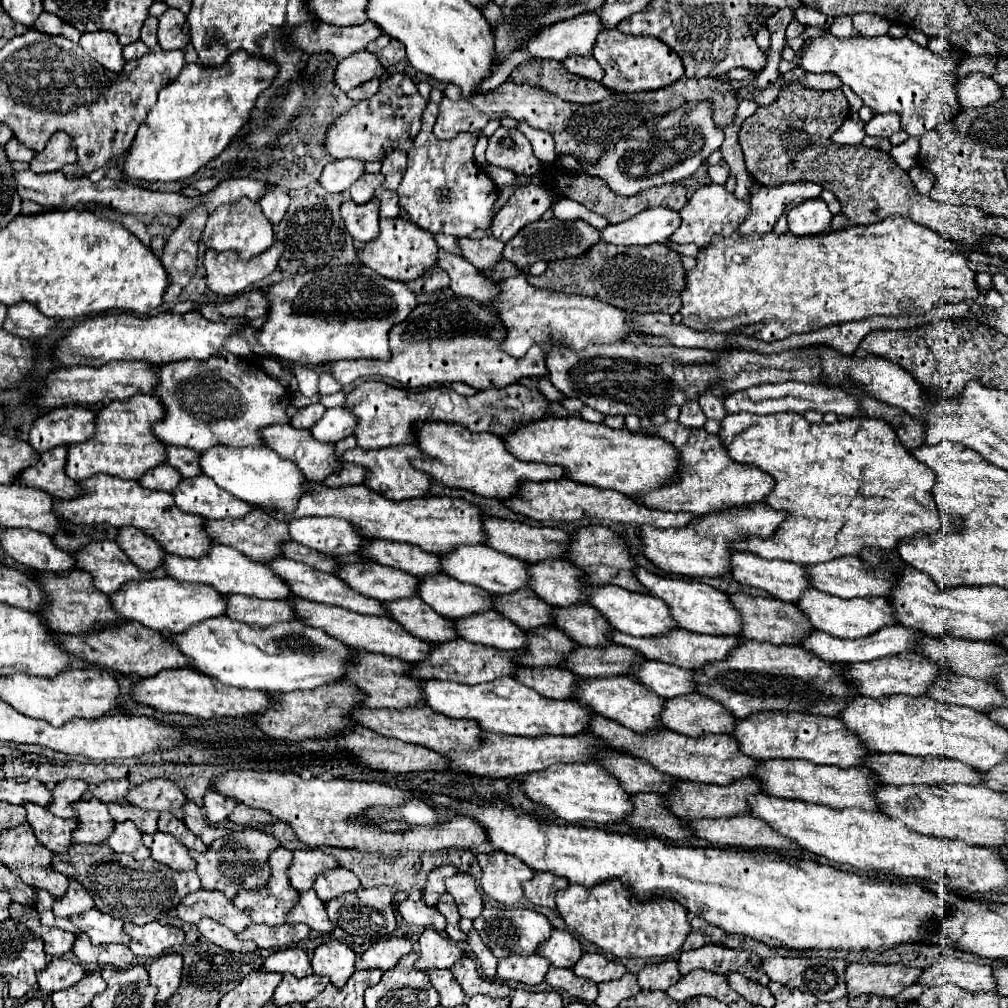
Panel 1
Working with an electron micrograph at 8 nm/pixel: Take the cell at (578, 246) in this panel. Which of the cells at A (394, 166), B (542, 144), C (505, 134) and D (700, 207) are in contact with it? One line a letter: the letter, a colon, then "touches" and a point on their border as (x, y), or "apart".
A: apart
B: apart
C: apart
D: apart

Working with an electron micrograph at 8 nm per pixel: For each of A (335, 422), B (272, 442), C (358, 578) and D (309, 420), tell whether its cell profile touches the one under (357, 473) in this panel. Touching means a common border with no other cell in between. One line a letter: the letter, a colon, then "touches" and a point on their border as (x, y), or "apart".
A: apart
B: touches (333, 472)
C: apart
D: apart

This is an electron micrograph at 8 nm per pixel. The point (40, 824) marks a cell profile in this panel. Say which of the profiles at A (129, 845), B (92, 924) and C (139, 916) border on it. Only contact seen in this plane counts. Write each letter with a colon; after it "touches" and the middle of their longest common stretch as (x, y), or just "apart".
A: apart
B: apart
C: touches (65, 851)

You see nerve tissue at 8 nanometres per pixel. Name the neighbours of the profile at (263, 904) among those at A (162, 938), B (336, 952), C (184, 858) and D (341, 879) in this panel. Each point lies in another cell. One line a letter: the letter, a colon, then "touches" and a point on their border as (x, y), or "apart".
A: apart
B: apart
C: apart
D: apart

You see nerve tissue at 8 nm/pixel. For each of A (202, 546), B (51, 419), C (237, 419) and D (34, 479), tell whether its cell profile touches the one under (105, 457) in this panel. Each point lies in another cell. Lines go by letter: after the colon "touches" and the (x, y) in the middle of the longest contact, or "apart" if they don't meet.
A: touches (108, 475)
B: touches (87, 439)
C: touches (159, 420)
D: touches (65, 466)

